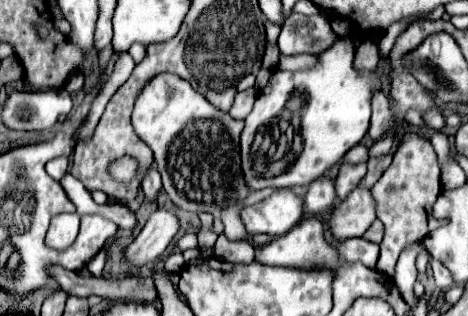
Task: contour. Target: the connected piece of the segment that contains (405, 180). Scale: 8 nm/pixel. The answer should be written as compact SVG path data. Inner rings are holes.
M404 132L390 166L372 186L370 192L376 202L376 216L384 224L384 238L380 242L376 270L394 276L394 266L400 252L410 244L422 242L428 236L428 232L442 224L440 220L430 220L430 210L441 193L438 158L430 140L414 132Z

